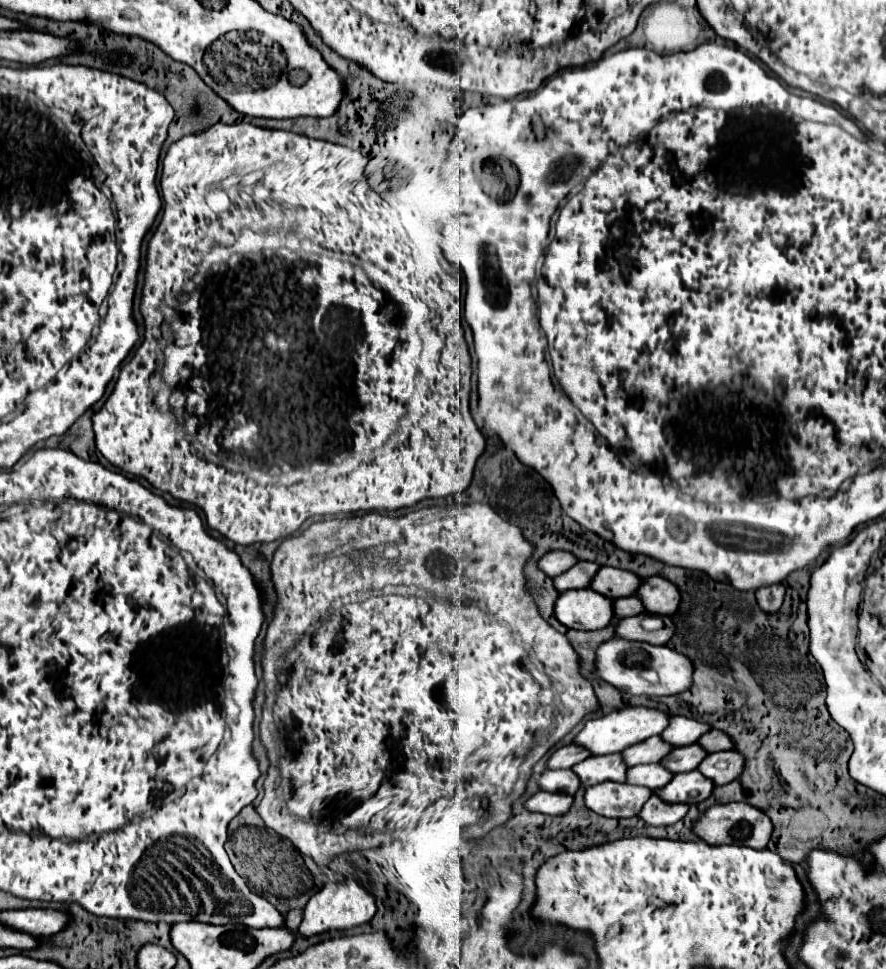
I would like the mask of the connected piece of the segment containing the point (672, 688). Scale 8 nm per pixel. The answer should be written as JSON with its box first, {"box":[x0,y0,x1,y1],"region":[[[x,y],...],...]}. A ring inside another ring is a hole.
{"box":[596,638,694,696],"region":[[[612,638],[598,648],[596,672],[602,680],[606,680],[608,684],[616,686],[622,692],[648,694],[648,696],[670,696],[670,694],[682,694],[692,686],[694,662],[688,656],[682,656],[680,652],[676,652],[668,646],[652,646],[652,644],[646,644],[646,642],[632,642],[632,640]],[[648,666],[658,674],[656,684],[640,678],[642,670],[648,668]]]}

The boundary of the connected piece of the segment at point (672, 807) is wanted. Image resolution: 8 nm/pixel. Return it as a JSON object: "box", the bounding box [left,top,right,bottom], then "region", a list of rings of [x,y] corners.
{"box":[638,794,688,826],"region":[[[652,794],[638,816],[652,826],[668,826],[682,820],[686,812],[688,812],[688,804],[668,804],[660,796]]]}

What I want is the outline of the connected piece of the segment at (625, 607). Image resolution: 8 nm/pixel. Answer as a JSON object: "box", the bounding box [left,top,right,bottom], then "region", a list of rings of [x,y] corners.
{"box":[614,596,646,618],"region":[[[630,596],[630,598],[618,598],[614,600],[614,612],[616,618],[630,618],[630,616],[638,616],[644,614],[646,610],[642,608],[642,600],[638,600],[638,596]]]}

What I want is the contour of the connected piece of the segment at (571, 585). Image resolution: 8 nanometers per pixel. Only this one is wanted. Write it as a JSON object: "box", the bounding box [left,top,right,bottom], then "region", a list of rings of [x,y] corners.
{"box":[554,562,598,592],"region":[[[578,562],[578,564],[576,564],[574,568],[570,568],[568,572],[556,576],[556,578],[554,578],[554,586],[556,586],[558,592],[588,588],[594,572],[598,572],[598,564],[596,564],[596,562]]]}

